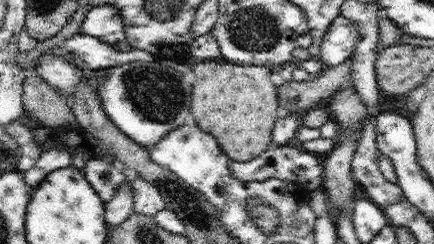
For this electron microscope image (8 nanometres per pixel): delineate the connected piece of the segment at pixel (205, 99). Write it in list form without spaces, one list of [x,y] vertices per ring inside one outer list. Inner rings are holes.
[[[193,59],[190,71],[195,76],[191,91],[191,113],[197,125],[216,138],[231,160],[248,162],[273,147],[272,130],[282,113],[277,88],[270,80],[272,72],[268,67]]]

